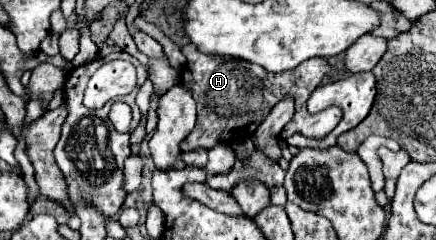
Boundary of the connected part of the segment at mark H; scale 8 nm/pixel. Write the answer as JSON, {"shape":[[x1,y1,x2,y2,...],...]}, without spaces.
{"shape":[[185,45,181,51,187,57,187,65,181,73,181,85,191,89,191,95,197,101,197,125,183,141,183,151,193,151,199,147,211,149,221,141,233,143,237,139,251,137,273,105,287,95,295,97,295,113,297,109,306,109,307,99,331,71,327,59,307,59,307,63,301,63,291,71,269,73,249,61,203,55,193,45]]}

